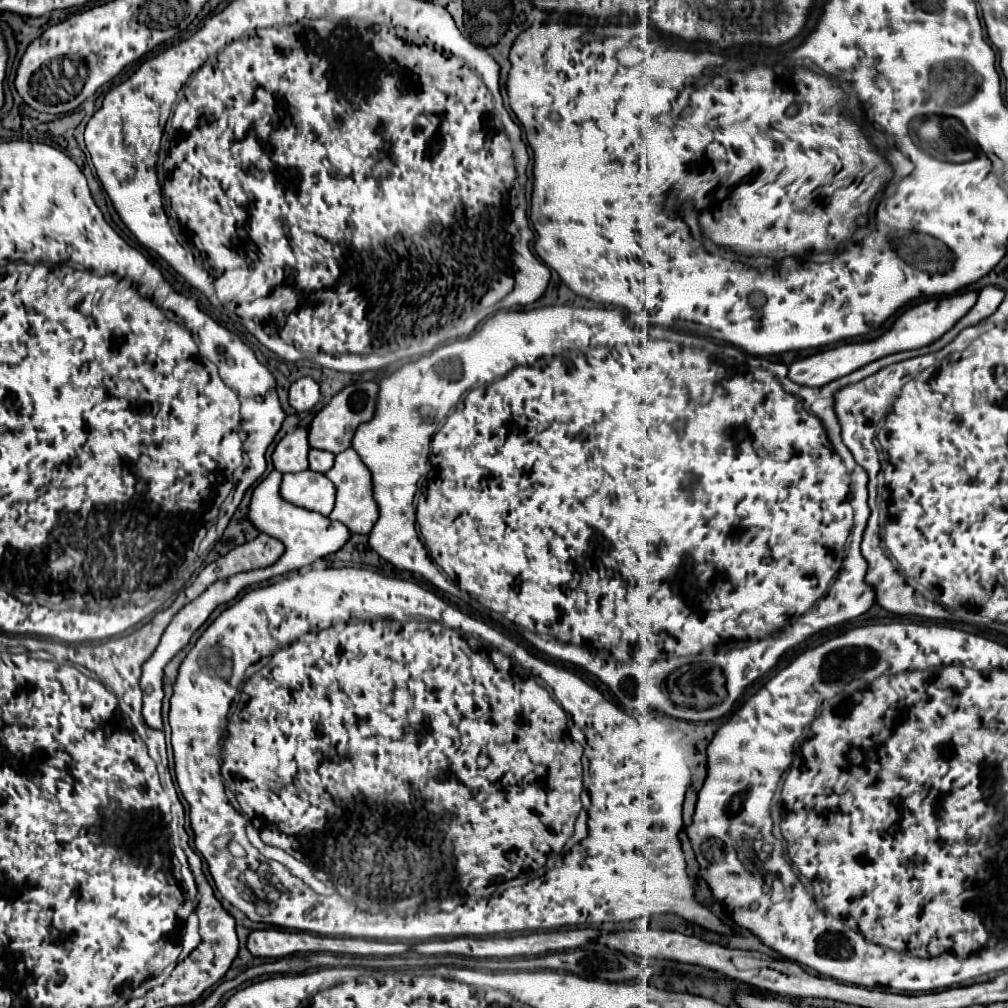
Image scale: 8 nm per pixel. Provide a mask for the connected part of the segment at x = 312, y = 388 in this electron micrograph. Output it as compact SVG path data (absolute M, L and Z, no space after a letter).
M300 378L288 388L288 402L296 412L308 412L320 400L320 388L312 378Z

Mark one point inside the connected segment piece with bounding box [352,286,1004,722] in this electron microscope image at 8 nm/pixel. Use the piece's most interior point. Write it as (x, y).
(691, 503)

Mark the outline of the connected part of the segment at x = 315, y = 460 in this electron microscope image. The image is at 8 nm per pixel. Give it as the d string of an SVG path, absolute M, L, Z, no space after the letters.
M310 450L308 462L310 462L310 466L308 466L310 470L314 470L314 472L326 472L334 464L334 454L330 454L326 450Z

